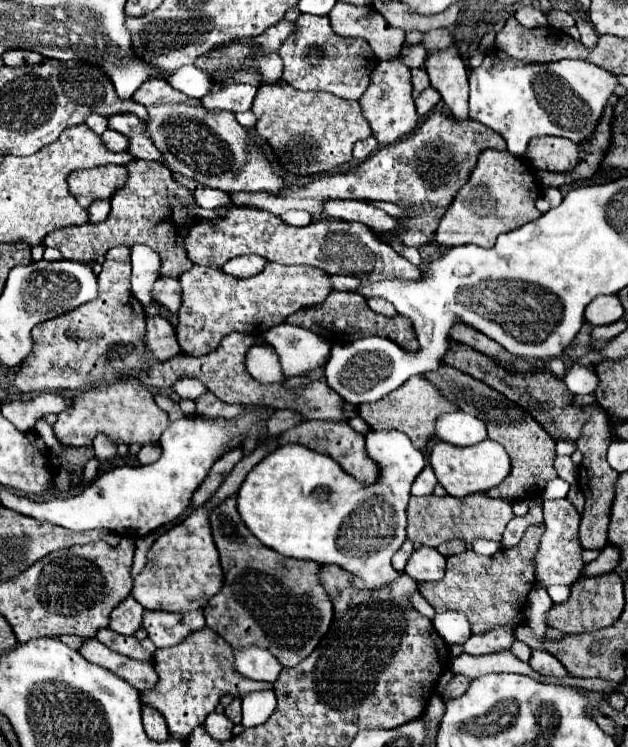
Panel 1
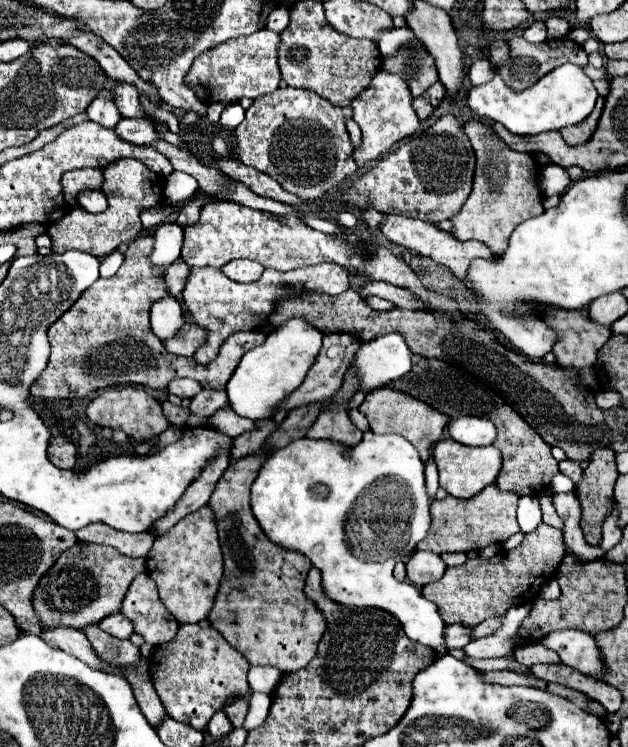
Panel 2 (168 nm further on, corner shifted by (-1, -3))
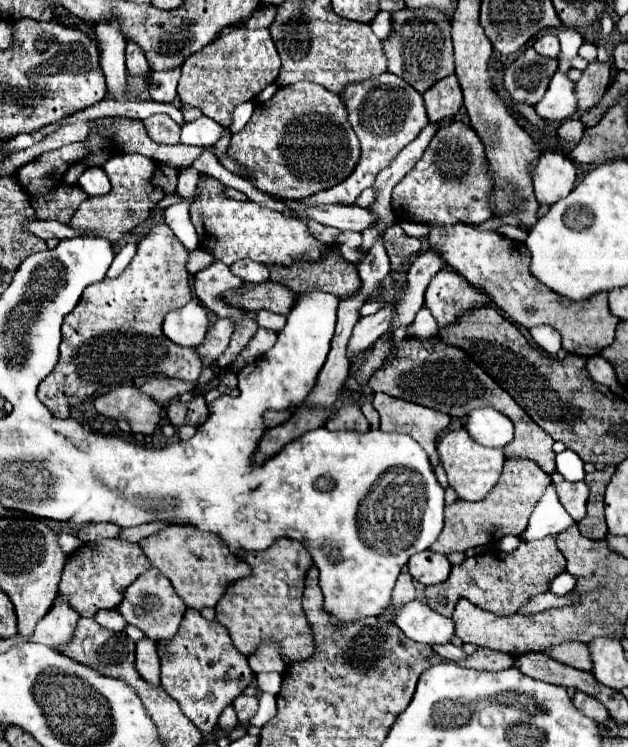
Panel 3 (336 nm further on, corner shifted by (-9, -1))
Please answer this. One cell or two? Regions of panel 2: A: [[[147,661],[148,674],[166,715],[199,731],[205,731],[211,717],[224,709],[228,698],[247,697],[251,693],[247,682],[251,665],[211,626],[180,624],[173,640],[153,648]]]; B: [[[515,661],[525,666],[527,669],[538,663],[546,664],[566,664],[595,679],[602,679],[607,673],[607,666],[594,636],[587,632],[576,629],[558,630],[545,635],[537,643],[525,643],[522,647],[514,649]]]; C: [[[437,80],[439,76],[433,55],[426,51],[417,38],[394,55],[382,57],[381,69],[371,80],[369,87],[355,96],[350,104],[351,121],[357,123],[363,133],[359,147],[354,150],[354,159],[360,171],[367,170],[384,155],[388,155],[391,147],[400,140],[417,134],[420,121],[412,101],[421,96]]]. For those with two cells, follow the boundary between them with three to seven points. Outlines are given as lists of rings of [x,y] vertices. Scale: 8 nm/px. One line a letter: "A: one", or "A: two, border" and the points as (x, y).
A: one
B: two, border (540, 642), (552, 649), (560, 657), (562, 663)
C: two, border (381, 69), (399, 75), (406, 82), (410, 94), (414, 98)

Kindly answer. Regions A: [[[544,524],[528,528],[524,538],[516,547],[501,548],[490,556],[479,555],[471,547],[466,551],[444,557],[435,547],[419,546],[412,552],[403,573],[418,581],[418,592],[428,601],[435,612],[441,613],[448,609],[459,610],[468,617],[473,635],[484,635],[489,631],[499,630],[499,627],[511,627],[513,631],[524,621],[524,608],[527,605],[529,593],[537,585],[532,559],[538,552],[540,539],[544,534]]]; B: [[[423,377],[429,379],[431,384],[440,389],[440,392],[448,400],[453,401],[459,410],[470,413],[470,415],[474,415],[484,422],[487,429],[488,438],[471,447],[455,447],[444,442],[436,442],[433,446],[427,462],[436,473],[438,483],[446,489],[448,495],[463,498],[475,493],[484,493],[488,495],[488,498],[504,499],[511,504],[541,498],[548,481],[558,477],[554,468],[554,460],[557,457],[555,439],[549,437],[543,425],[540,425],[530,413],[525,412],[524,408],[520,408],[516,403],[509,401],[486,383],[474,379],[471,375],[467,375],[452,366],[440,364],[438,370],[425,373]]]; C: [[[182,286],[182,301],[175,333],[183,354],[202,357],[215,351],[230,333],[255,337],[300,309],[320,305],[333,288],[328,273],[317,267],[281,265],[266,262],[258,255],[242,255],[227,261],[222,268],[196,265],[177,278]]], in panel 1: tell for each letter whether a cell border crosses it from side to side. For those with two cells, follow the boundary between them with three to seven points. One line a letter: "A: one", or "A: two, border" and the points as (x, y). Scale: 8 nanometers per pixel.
A: two, border (447, 558), (444, 574), (439, 580), (425, 581), (419, 584)
B: two, border (488, 438), (495, 440), (506, 451), (510, 459), (510, 469), (496, 486), (485, 493)
C: two, border (267, 262), (259, 272), (245, 277), (234, 276), (220, 268)

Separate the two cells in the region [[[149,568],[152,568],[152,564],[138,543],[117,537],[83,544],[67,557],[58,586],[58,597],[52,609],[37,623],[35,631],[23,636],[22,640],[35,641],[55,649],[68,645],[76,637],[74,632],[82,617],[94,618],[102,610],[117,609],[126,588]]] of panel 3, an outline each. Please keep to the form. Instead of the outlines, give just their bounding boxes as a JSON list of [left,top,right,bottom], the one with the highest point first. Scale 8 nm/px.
[[58,537,152,618],[22,597,81,649]]

